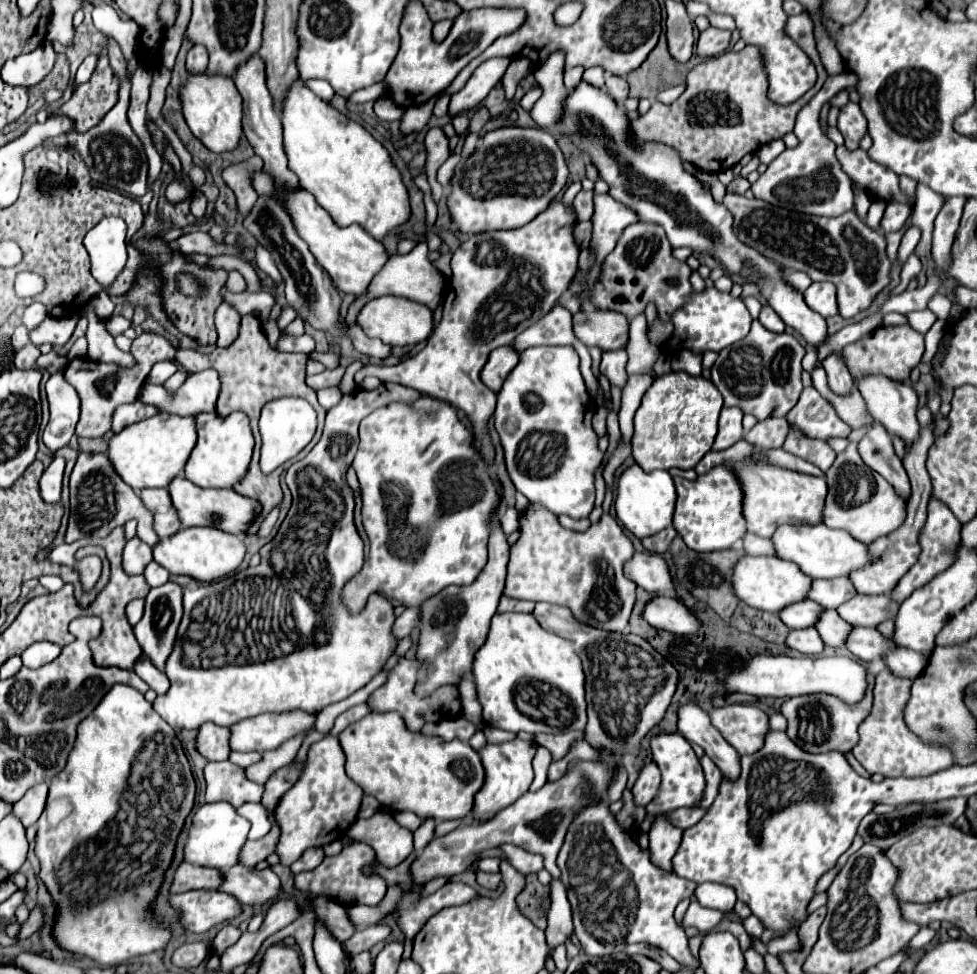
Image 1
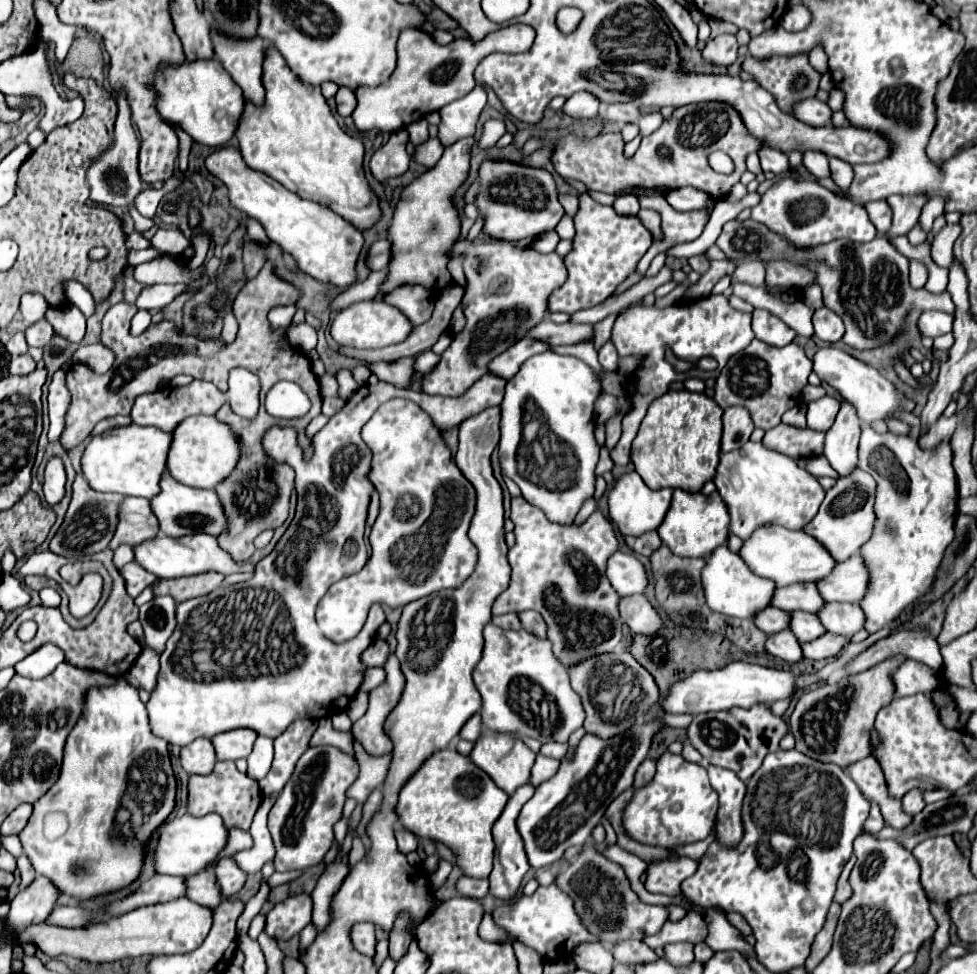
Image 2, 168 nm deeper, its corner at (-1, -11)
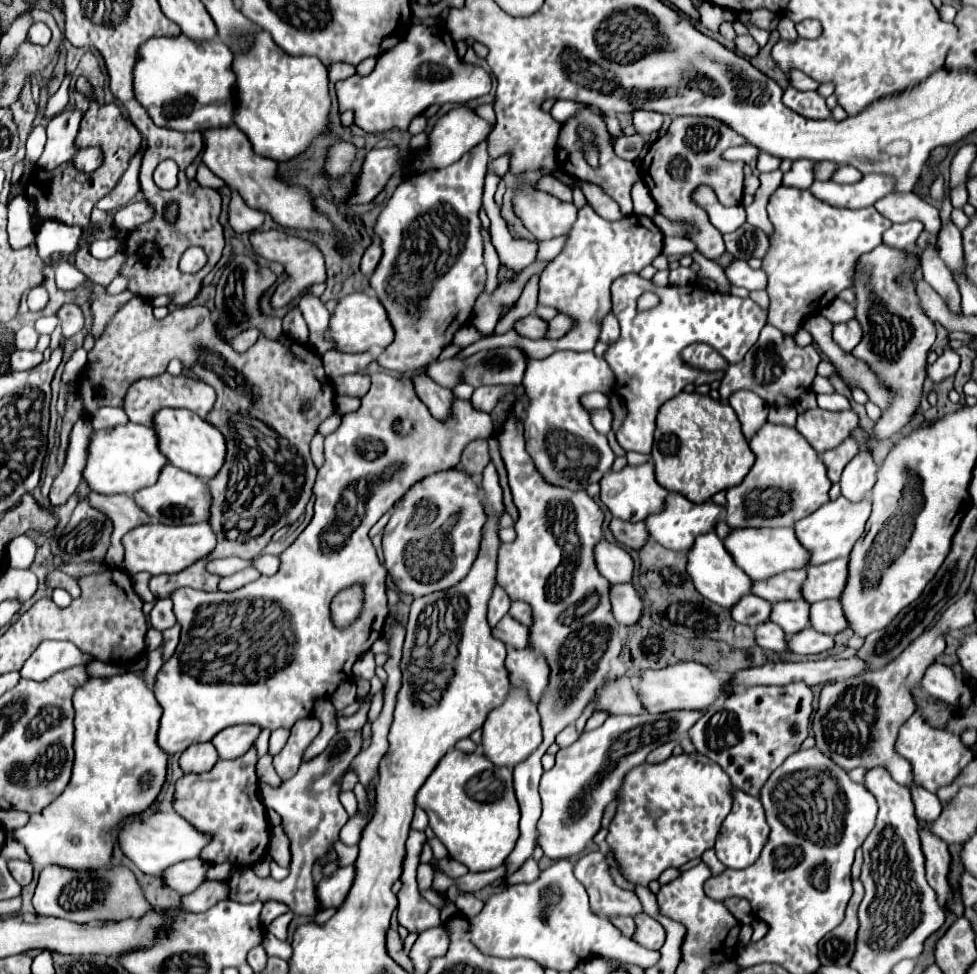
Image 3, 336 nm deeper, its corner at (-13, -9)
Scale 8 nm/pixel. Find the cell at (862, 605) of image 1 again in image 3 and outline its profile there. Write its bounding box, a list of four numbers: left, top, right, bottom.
[812,600,850,634]

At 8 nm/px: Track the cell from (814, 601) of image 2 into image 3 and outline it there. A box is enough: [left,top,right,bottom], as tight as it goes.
[752,570,806,604]

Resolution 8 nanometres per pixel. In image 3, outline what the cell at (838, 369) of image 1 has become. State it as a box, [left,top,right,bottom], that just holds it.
[840,426,878,502]

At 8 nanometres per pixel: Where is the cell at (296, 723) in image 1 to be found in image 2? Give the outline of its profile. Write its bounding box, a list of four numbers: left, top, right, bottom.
[212,728,256,760]

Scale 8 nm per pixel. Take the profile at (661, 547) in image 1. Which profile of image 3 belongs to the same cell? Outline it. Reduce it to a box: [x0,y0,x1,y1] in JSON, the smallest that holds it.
[610,518,650,550]

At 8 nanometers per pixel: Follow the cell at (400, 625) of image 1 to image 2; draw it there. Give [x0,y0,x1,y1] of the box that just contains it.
[362,638,388,668]

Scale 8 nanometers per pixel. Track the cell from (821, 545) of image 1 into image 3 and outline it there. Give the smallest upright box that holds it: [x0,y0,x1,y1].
[724,528,812,580]

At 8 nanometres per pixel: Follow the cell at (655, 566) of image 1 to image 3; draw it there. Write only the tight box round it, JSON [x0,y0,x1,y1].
[596,540,634,584]

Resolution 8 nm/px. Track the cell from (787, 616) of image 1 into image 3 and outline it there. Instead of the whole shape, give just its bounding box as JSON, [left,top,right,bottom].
[732,594,772,628]

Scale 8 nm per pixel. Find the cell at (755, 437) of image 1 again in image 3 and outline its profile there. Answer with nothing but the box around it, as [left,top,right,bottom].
[794,408,858,454]

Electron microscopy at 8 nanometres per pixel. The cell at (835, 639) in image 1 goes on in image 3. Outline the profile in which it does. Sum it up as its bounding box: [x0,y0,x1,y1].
[772,600,810,634]

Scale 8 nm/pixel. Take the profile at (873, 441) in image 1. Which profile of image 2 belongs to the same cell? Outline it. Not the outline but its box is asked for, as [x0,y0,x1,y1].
[858,426,958,634]

